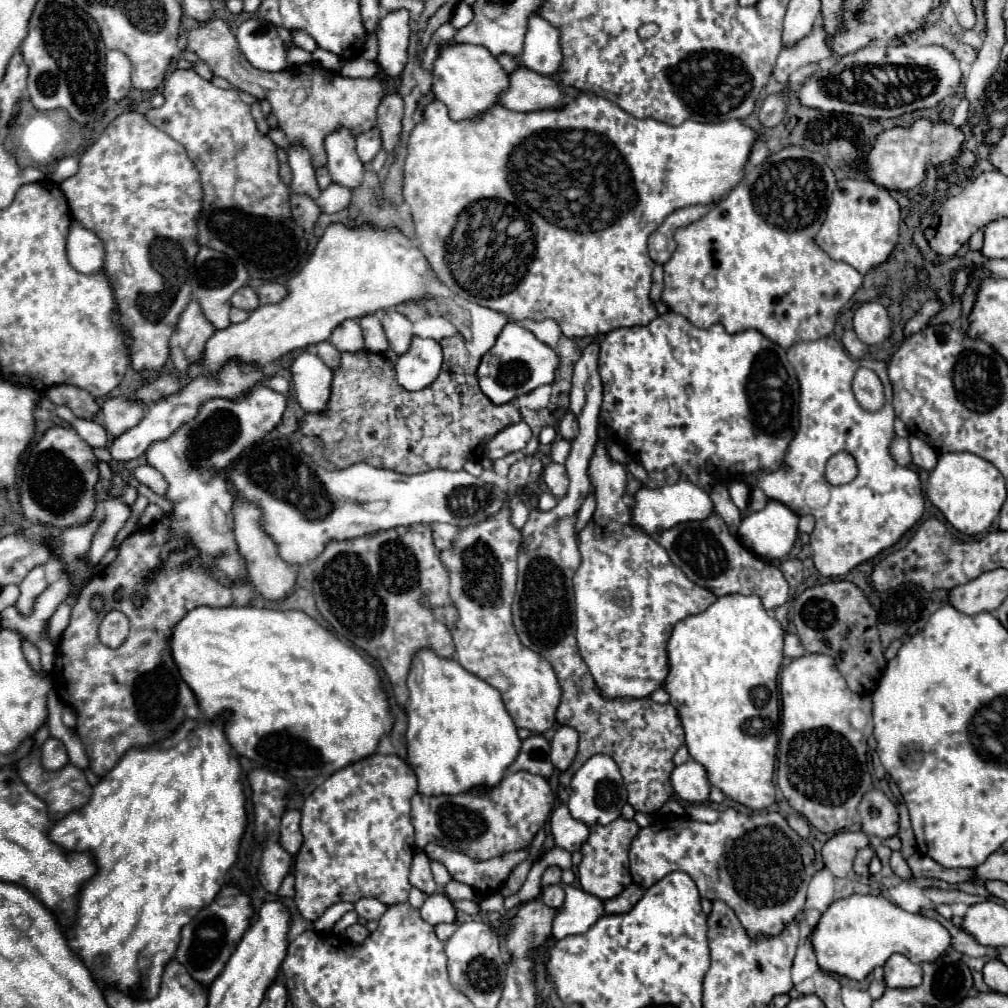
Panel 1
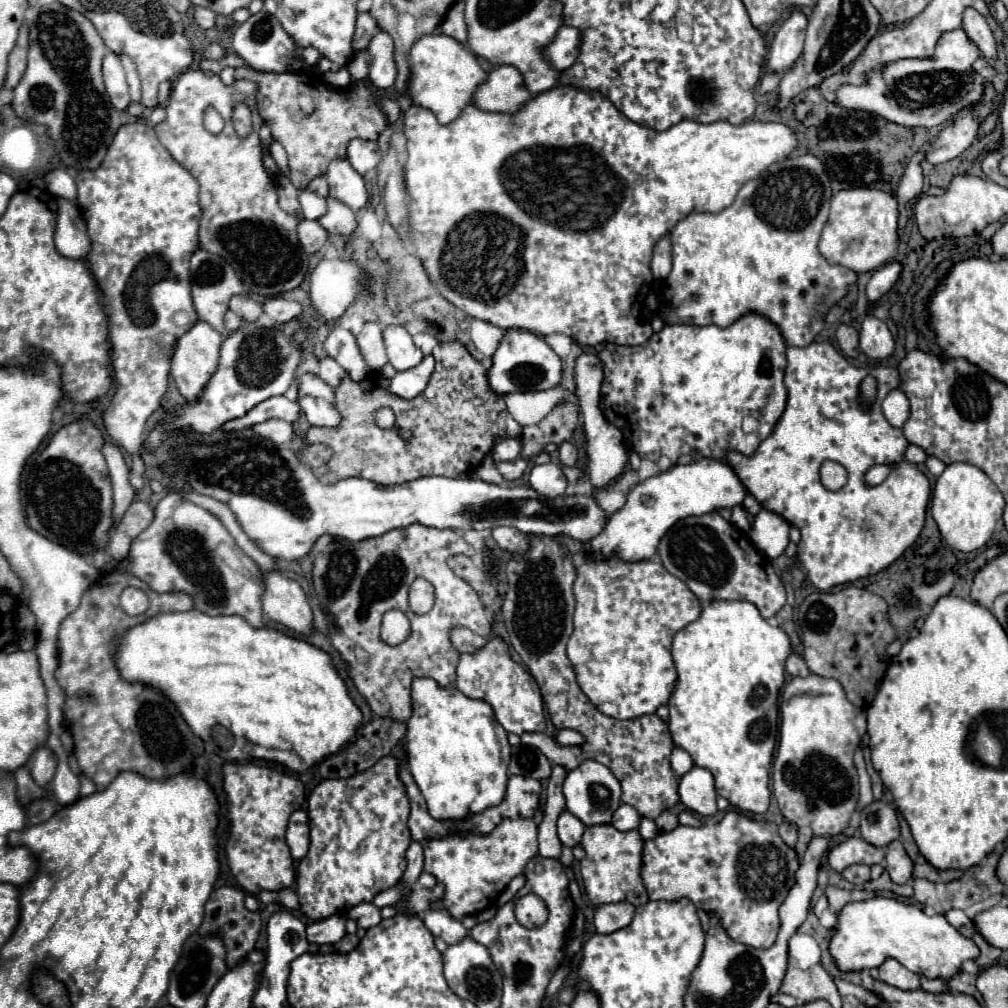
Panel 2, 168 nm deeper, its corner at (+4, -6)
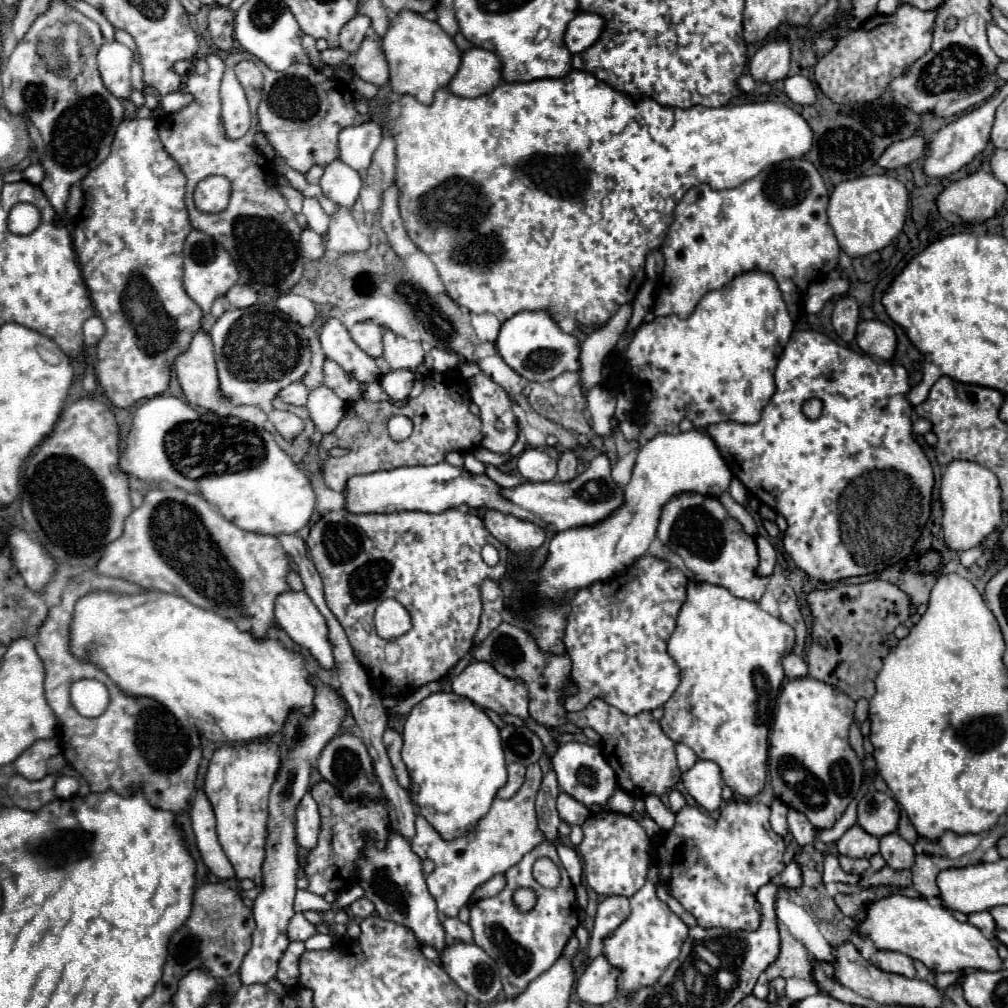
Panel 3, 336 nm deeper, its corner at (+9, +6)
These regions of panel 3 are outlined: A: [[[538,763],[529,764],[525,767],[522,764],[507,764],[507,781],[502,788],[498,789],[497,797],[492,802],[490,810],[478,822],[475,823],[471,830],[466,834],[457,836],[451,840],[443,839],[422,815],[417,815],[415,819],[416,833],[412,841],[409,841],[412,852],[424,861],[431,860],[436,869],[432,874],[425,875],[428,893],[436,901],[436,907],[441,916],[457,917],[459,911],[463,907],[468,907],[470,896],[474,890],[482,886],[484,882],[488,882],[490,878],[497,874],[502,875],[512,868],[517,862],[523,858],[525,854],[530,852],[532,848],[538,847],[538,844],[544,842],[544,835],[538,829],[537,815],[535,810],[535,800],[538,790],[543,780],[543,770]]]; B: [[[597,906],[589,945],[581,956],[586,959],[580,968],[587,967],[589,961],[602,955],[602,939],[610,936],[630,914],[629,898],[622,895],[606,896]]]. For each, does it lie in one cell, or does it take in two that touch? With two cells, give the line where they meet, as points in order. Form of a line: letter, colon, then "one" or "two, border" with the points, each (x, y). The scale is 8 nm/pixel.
A: two, border (527, 767), (524, 781), (515, 794), (506, 798), (497, 797)
B: one

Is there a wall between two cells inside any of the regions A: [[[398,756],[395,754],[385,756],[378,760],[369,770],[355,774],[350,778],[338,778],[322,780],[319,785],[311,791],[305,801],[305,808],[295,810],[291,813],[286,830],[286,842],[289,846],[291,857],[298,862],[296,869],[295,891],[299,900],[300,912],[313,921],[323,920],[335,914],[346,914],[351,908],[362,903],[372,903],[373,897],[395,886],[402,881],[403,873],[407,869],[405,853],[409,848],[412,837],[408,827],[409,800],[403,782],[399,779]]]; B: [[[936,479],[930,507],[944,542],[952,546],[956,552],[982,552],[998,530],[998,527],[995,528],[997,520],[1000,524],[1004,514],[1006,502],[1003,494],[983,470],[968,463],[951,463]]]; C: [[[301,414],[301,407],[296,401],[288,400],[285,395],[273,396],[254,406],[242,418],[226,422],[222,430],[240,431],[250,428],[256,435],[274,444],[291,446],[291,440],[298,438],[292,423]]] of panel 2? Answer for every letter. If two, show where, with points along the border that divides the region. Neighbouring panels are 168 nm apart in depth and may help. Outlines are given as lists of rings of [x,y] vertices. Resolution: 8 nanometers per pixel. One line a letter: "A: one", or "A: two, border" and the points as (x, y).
A: two, border (305, 807), (309, 816), (309, 845), (306, 854), (298, 862)
B: one
C: two, border (291, 423), (284, 419), (271, 417), (255, 423), (250, 428)

